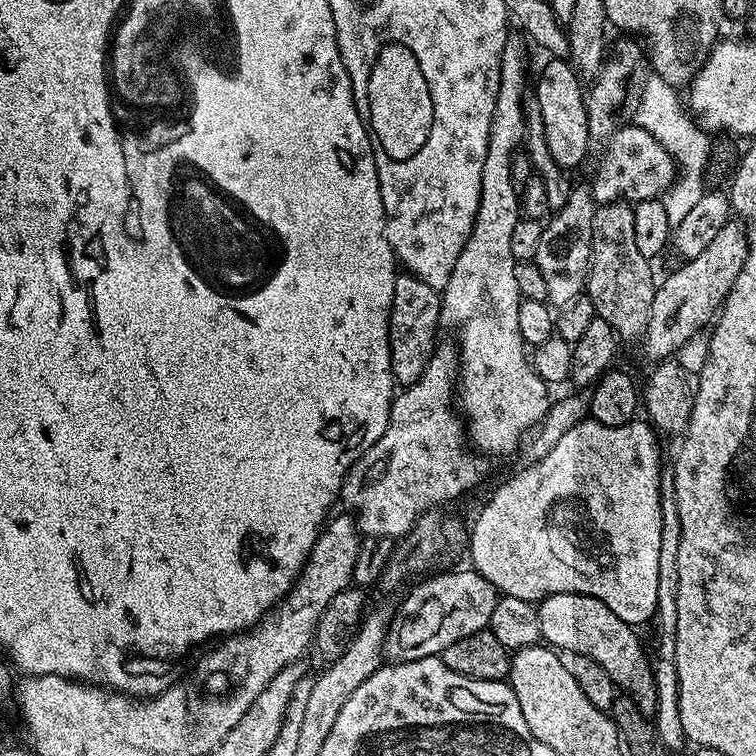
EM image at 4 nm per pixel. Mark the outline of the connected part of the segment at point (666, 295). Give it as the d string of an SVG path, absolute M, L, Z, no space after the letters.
M730 218L697 258L681 263L680 268L659 281L651 303L650 318L640 340L640 346L651 362L671 359L700 329L715 319L726 294L741 273L748 253L748 236L743 223Z

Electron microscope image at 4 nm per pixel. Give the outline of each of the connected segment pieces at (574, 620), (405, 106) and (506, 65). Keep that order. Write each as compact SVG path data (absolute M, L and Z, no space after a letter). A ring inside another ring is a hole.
M550 594L539 601L538 626L541 637L553 649L560 652L586 654L610 674L617 689L623 690L638 706L643 716L652 718L656 714L656 687L652 677L652 666L646 648L636 637L637 629L622 622L606 602L598 602L593 596L582 594Z
M398 52L398 62L400 62L400 72L384 72L377 70L370 82L370 98L368 108L370 116L368 132L378 132L380 138L384 140L384 148L396 156L396 158L406 158L410 156L426 138L428 126L430 126L430 100L426 86L422 82L422 76L415 76L416 67L414 58L408 52ZM416 104L416 116L411 116L412 107Z
M509 35L506 46L502 50L502 58L500 59L500 89L498 90L498 98L496 105L492 111L492 121L490 122L490 134L488 135L488 145L486 146L486 162L482 162L482 194L478 202L478 212L476 221L470 230L470 236L466 238L466 246L462 246L462 254L458 254L458 262L454 262L454 270L450 270L450 282L446 282L446 286L442 290L442 303L440 306L440 314L445 325L453 324L454 327L460 328L460 340L458 339L458 355L460 357L460 370L458 373L458 404L462 409L463 419L466 421L466 436L470 441L473 449L479 450L481 453L489 454L493 452L496 456L504 456L507 452L515 453L517 451L520 439L523 432L530 430L531 427L539 424L544 415L548 412L550 405L549 385L544 383L544 379L533 370L531 363L524 362L516 368L516 356L520 356L526 352L526 345L522 334L518 334L518 306L521 302L520 291L518 290L518 282L514 282L514 266L518 263L510 254L510 237L514 226L522 218L521 193L518 191L518 183L512 176L512 156L515 155L518 149L524 142L524 105L526 103L526 95L524 96L524 87L529 87L530 76L528 80L528 68L524 65L524 44L526 40L523 35Z

